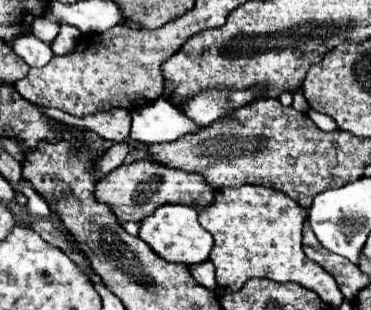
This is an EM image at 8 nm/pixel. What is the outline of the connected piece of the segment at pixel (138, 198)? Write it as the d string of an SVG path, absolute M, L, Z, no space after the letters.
M140 159L130 165L120 165L112 173L104 175L96 185L96 199L110 205L110 209L116 213L120 223L128 223L128 221L140 223L142 219L150 217L158 207L166 203L188 205L196 211L202 211L214 201L214 197L216 197L216 189L206 183L204 175L174 169L152 159Z

